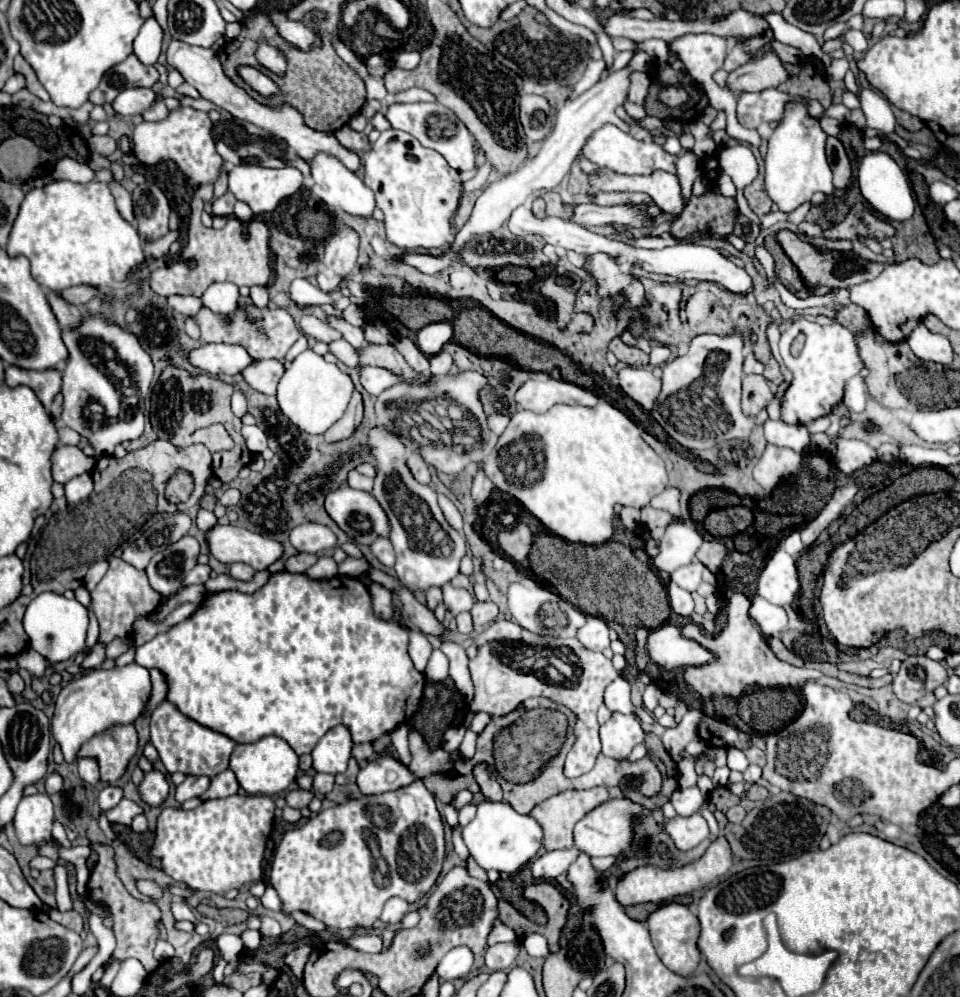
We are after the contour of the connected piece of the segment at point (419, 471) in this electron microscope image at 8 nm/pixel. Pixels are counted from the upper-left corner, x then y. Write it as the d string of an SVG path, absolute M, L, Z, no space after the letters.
M413 452L413 454L407 458L407 466L409 466L411 474L415 476L415 480L419 480L419 484L429 484L429 480L431 480L429 468L427 468L425 460L423 460L417 452Z

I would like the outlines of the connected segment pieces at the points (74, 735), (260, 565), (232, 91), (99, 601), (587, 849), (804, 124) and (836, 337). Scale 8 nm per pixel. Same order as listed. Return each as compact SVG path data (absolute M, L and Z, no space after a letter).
M127 664L110 670L93 669L77 680L71 680L55 700L55 714L51 720L53 740L59 744L67 764L77 760L79 748L95 734L103 732L113 724L135 722L151 698L151 676L149 670L139 664Z
M217 524L209 534L209 548L211 554L223 562L243 562L249 564L255 572L267 570L273 562L283 558L283 544L277 540L269 540L261 534L253 534L245 528L239 528L235 524Z
M173 40L167 48L167 64L175 70L181 72L181 76L185 78L185 82L189 82L191 86L195 86L199 90L199 94L205 98L205 100L211 100L215 106L227 110L233 118L237 120L245 120L245 122L251 122L255 124L257 128L263 128L267 130L269 134L285 140L295 152L299 158L303 160L313 160L315 154L319 152L325 152L329 156L335 156L337 160L343 162L343 166L351 172L357 172L359 166L361 166L361 158L347 150L345 146L339 144L339 140L335 138L333 132L319 132L319 130L313 130L309 128L307 124L303 124L303 116L301 112L297 112L295 108L291 108L289 104L281 104L281 106L267 106L267 104L261 104L257 100L253 100L243 88L239 88L231 78L225 76L223 68L221 68L221 62L215 54L213 48L197 48L197 46L189 46L189 44L183 44L179 40Z
M109 558L109 570L101 578L101 582L89 592L91 604L89 608L99 620L99 642L109 644L115 638L131 638L133 636L133 622L137 618L147 618L159 608L161 596L155 592L147 580L145 570L137 570L131 564L123 562L121 558Z
M627 798L619 800L607 800L595 810L591 810L583 820L577 822L573 836L575 836L575 846L587 854L587 856L617 856L619 852L627 850L631 840L633 840L633 828L631 828L631 816L641 816L647 812L645 808L633 804Z
M791 100L785 104L783 116L767 140L767 154L765 154L765 190L771 196L773 204L781 212L793 212L801 204L809 202L815 192L833 194L831 182L831 168L825 156L825 140L827 134L823 132L817 118L807 112L807 104L799 100Z
M793 318L785 324L779 340L779 352L785 366L793 374L793 380L781 402L783 424L805 426L821 416L831 414L831 410L843 400L845 382L863 368L863 360L857 350L857 338L859 334L843 324L819 326L807 318Z

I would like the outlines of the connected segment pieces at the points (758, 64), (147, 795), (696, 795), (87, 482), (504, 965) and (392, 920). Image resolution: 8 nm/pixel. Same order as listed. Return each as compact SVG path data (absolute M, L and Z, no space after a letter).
M767 50L763 52L763 56L757 56L745 66L733 70L727 78L727 86L729 90L735 90L735 92L759 92L765 88L779 86L787 78L789 78L789 72L781 64L779 56Z
M153 768L151 772L145 772L143 782L137 786L137 792L145 804L151 808L161 808L169 796L169 782L161 770Z
M697 786L677 788L673 798L671 798L671 804L673 804L673 808L679 816L693 816L695 812L699 812L703 802L705 802L705 798L703 798L703 794L699 792Z
M81 474L81 476L75 476L73 480L69 480L65 484L65 498L67 498L67 504L79 504L81 500L85 500L93 490L93 480L89 474Z
M495 944L495 946L489 946L487 952L485 952L485 966L491 972L507 970L515 962L517 954L519 954L517 944Z
M391 898L387 900L385 908L383 908L383 914L381 914L381 920L387 922L387 924L397 924L401 922L401 918L409 912L409 904L401 898Z

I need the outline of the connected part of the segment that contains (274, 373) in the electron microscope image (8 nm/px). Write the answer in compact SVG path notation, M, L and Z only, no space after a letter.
M257 360L255 364L243 370L243 378L253 386L257 392L275 394L277 382L283 376L285 366L279 360Z

